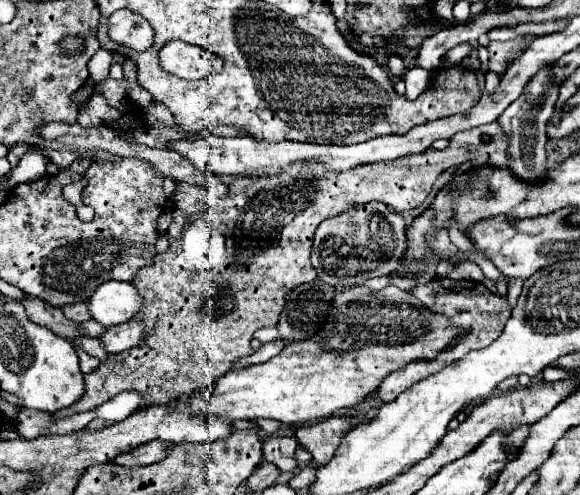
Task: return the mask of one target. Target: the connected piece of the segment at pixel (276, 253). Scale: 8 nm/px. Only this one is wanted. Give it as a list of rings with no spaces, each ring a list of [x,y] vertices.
[[[492,122],[492,124],[484,124],[484,126],[478,126],[478,128],[472,128],[468,132],[458,132],[454,134],[454,138],[450,138],[450,146],[444,148],[444,150],[434,150],[434,148],[428,148],[426,152],[422,154],[412,154],[412,156],[406,156],[406,158],[398,158],[398,160],[390,160],[390,162],[374,162],[374,164],[368,164],[368,166],[358,166],[350,172],[342,172],[342,174],[334,174],[334,172],[324,172],[324,170],[312,170],[316,166],[316,162],[310,162],[308,166],[290,166],[290,170],[282,170],[280,174],[272,174],[272,176],[246,176],[246,178],[236,178],[232,184],[230,184],[230,196],[220,200],[220,198],[206,198],[208,192],[204,192],[200,186],[190,186],[190,184],[180,184],[178,192],[176,192],[176,208],[174,208],[174,222],[170,224],[168,228],[168,238],[170,238],[170,246],[164,254],[158,254],[158,258],[154,260],[152,266],[146,266],[142,268],[136,278],[132,280],[134,286],[138,288],[138,292],[142,294],[142,298],[146,298],[146,302],[142,304],[142,314],[138,318],[144,320],[146,324],[146,338],[140,346],[132,348],[132,350],[124,350],[120,354],[112,354],[108,356],[108,362],[100,364],[98,370],[90,372],[90,374],[84,374],[84,384],[86,384],[86,390],[82,394],[82,398],[78,402],[74,402],[72,406],[68,408],[62,408],[58,412],[54,412],[52,416],[58,416],[58,418],[66,418],[66,416],[74,416],[74,414],[80,414],[80,412],[86,412],[86,410],[94,410],[98,406],[102,406],[104,402],[108,402],[110,398],[114,398],[116,394],[124,392],[124,390],[138,390],[140,394],[146,394],[146,404],[150,402],[166,402],[166,398],[176,398],[176,396],[182,396],[182,394],[188,394],[190,390],[196,390],[196,388],[208,388],[210,384],[214,384],[222,374],[226,374],[226,370],[232,370],[234,368],[234,360],[238,358],[244,358],[244,356],[250,356],[254,354],[252,346],[250,346],[250,338],[254,334],[254,330],[260,330],[260,328],[266,328],[266,326],[276,326],[278,322],[278,314],[282,312],[282,306],[284,306],[284,296],[294,288],[294,286],[300,286],[302,282],[312,282],[316,278],[316,270],[312,268],[310,264],[310,250],[312,250],[312,240],[314,240],[314,230],[318,228],[318,224],[328,218],[328,216],[334,216],[350,206],[358,206],[358,204],[366,204],[366,202],[372,202],[372,200],[382,200],[386,202],[388,206],[396,208],[398,212],[402,210],[410,210],[414,206],[420,206],[426,196],[430,194],[430,188],[432,184],[436,182],[438,174],[442,170],[446,170],[448,166],[458,166],[466,160],[470,160],[474,166],[508,166],[510,162],[510,154],[508,154],[508,138],[502,130],[502,126],[498,122]]]

